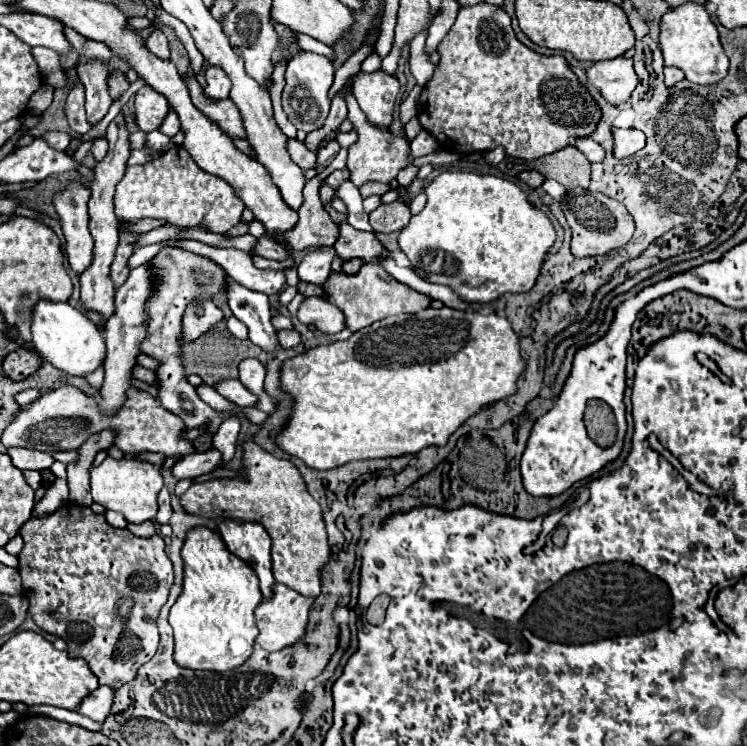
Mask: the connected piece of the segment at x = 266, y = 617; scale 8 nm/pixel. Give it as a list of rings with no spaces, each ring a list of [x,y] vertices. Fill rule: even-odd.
[[[275,584],[273,596],[269,600],[263,600],[255,610],[255,620],[257,620],[257,628],[259,628],[259,636],[257,636],[255,644],[267,652],[277,652],[277,650],[283,650],[287,646],[293,646],[295,642],[299,642],[305,636],[311,604],[313,604],[313,598],[305,598],[283,584]]]

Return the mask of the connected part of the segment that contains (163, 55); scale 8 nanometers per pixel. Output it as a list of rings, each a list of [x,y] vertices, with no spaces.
[[[153,30],[151,36],[147,38],[147,48],[149,52],[153,52],[157,58],[161,60],[169,60],[169,46],[167,46],[167,38],[161,30]]]

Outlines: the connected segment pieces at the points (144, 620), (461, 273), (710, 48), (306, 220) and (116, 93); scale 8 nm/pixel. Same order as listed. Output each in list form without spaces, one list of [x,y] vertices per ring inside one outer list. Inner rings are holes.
[[[65,504],[61,508],[57,508],[55,512],[51,514],[41,514],[41,516],[35,516],[31,518],[23,528],[21,528],[21,538],[23,538],[23,550],[19,554],[19,574],[21,574],[21,580],[23,580],[23,596],[29,600],[29,616],[33,618],[33,622],[49,632],[49,634],[55,634],[59,638],[63,638],[67,642],[67,652],[71,658],[83,658],[93,674],[99,678],[99,684],[107,684],[107,686],[113,686],[113,688],[121,688],[125,682],[131,682],[135,680],[137,676],[137,670],[149,662],[153,658],[153,654],[157,652],[157,646],[159,646],[159,630],[157,630],[157,616],[159,616],[159,610],[163,608],[163,604],[167,602],[167,596],[169,596],[169,590],[171,590],[171,584],[173,584],[173,564],[169,560],[169,556],[165,554],[165,542],[159,534],[151,536],[151,538],[139,538],[135,534],[131,534],[129,530],[119,530],[119,528],[113,528],[103,514],[95,514],[91,508],[87,506],[77,506],[77,504]]]
[[[447,170],[429,182],[425,194],[427,206],[417,216],[411,216],[409,226],[397,238],[417,274],[429,282],[453,288],[467,302],[491,302],[507,292],[529,292],[535,286],[545,254],[557,234],[549,216],[533,206],[517,184],[497,176]]]
[[[687,2],[683,6],[669,10],[661,18],[659,42],[661,42],[665,66],[679,68],[689,82],[707,86],[707,84],[717,84],[719,80],[723,80],[723,76],[727,76],[729,58],[723,52],[723,46],[719,42],[719,32],[711,22],[703,4]]]
[[[323,174],[315,176],[313,180],[307,180],[305,204],[299,210],[299,222],[293,230],[285,234],[285,242],[291,244],[295,250],[333,246],[339,238],[337,224],[329,218],[329,214],[319,202],[321,178]]]
[[[113,74],[109,80],[109,94],[111,94],[111,98],[113,100],[119,100],[121,96],[123,96],[123,92],[129,88],[129,82],[127,82],[127,78],[123,76],[123,74]]]

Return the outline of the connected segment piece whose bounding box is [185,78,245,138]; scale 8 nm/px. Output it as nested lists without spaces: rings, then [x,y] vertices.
[[[185,78],[187,80],[187,88],[189,88],[189,96],[195,104],[195,108],[199,108],[203,114],[207,114],[213,122],[217,122],[231,138],[245,138],[245,128],[239,116],[239,110],[235,108],[235,104],[225,98],[225,100],[211,100],[207,96],[203,96],[203,88],[195,78]]]

